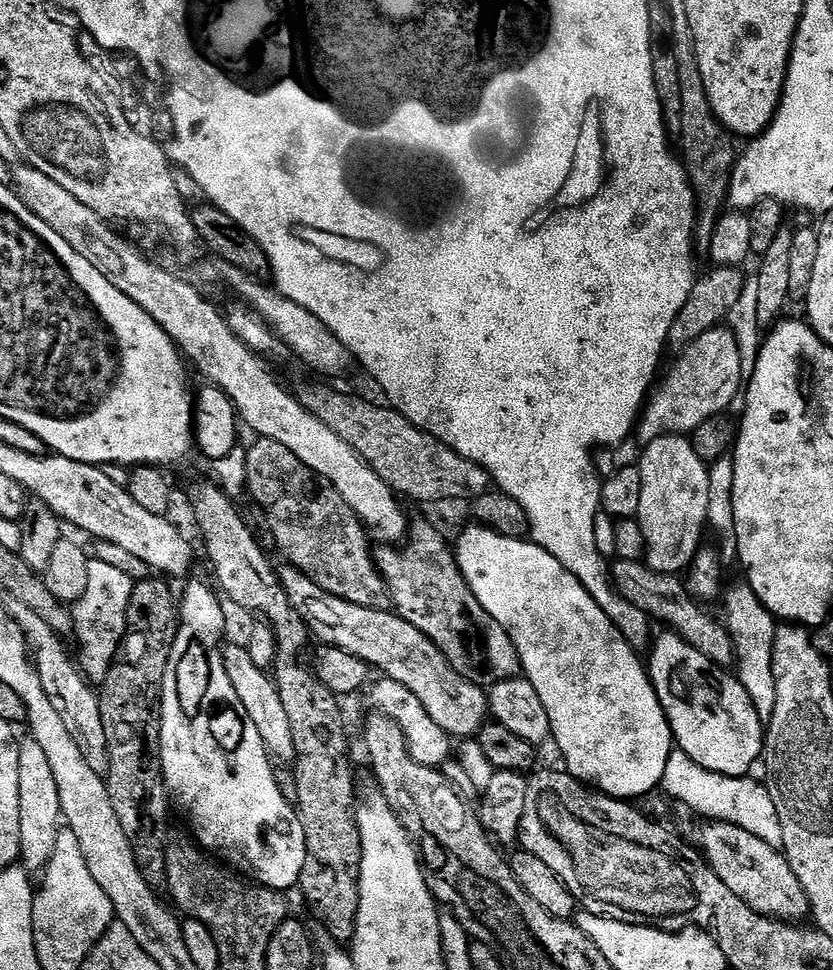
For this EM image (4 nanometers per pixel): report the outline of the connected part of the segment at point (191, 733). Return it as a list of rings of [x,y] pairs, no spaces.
[[[192,584],[185,590],[184,600],[182,596],[178,607],[180,629],[176,631],[176,641],[170,650],[164,697],[160,703],[160,761],[164,787],[171,803],[184,811],[192,827],[191,835],[203,851],[263,887],[295,889],[306,862],[306,834],[299,811],[289,797],[288,800],[284,797],[272,773],[272,764],[268,761],[270,752],[264,747],[264,733],[250,722],[248,708],[238,694],[234,694],[230,674],[226,674],[220,640],[224,632],[224,608],[200,584]]]

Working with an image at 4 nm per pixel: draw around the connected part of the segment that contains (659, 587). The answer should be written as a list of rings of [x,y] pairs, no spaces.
[[[617,559],[611,565],[610,575],[620,597],[642,610],[653,621],[661,620],[676,635],[680,636],[694,650],[698,650],[719,668],[728,670],[736,663],[736,651],[732,636],[727,627],[720,624],[707,612],[705,605],[692,595],[685,581],[679,575],[670,572],[654,572],[647,563],[640,560]]]

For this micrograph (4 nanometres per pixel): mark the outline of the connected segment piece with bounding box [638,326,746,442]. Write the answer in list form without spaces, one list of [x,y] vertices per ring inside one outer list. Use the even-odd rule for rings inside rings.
[[[721,326],[710,329],[709,332],[692,341],[688,354],[689,356],[664,381],[662,381],[663,379],[659,381],[660,389],[658,389],[658,384],[655,391],[649,395],[638,420],[638,436],[640,432],[641,441],[656,440],[659,436],[690,434],[695,428],[702,426],[702,422],[727,413],[729,411],[727,408],[735,402],[736,395],[738,395],[737,400],[741,395],[746,366],[742,362],[742,354],[738,354],[738,342],[734,338],[731,328]]]

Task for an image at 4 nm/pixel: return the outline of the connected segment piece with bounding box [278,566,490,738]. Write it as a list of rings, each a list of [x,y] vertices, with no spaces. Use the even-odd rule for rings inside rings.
[[[281,567],[278,575],[290,598],[290,606],[294,606],[308,625],[309,633],[315,639],[317,636],[321,645],[346,650],[346,654],[365,660],[375,671],[377,668],[384,672],[380,674],[387,679],[406,686],[406,690],[426,706],[426,714],[434,718],[437,726],[442,726],[448,737],[472,738],[484,727],[490,716],[485,689],[459,676],[422,630],[403,620],[395,611],[354,606],[334,594],[323,592],[311,578],[294,567]]]

